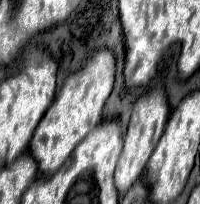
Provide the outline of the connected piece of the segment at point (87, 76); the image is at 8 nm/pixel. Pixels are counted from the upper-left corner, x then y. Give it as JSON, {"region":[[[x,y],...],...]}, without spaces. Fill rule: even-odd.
{"region":[[[110,49],[96,51],[92,59],[86,61],[86,65],[68,75],[60,93],[56,95],[54,103],[42,117],[42,121],[36,127],[36,133],[30,141],[30,153],[40,163],[40,173],[50,175],[56,173],[64,161],[70,157],[74,147],[102,121],[102,107],[112,93],[114,85],[114,71],[116,71],[116,59]]]}

